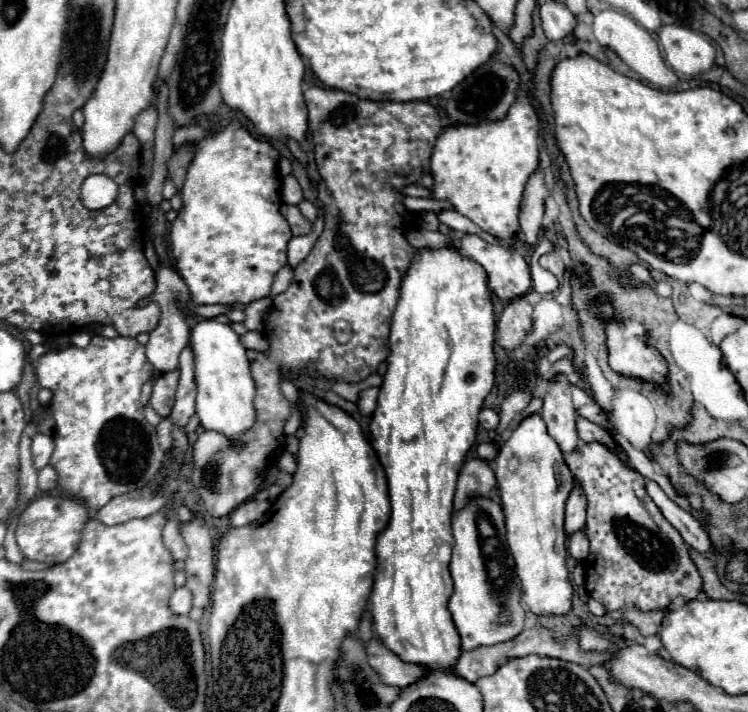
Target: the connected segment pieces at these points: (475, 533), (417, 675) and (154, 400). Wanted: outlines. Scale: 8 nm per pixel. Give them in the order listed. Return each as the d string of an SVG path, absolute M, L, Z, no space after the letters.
M472 496L462 510L452 514L452 534L454 534L454 548L452 548L450 574L454 580L454 592L450 596L448 610L452 612L454 624L462 638L462 650L474 650L478 646L492 646L496 642L512 640L524 630L526 610L522 606L520 578L516 576L514 558L506 542L504 514L500 502L488 496Z
M372 638L366 644L366 652L368 652L368 664L376 668L376 672L380 674L380 680L384 680L384 684L388 686L406 688L408 684L414 684L426 674L426 668L410 662L402 662L378 638Z
M180 370L164 372L154 380L154 392L152 392L152 398L150 398L150 406L160 416L168 416L172 412L174 394L176 394L176 386L178 386L178 376L180 376Z

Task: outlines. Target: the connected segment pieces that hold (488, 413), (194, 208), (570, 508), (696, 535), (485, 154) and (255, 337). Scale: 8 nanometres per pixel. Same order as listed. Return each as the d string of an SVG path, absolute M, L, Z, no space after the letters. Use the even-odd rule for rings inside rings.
M480 410L478 414L478 424L484 428L484 430L496 430L498 428L498 414L494 410Z
M240 122L228 124L216 138L198 142L180 190L184 204L170 230L172 264L184 278L194 304L250 304L270 294L276 272L286 264L286 244L292 238L290 226L280 214L280 188L278 152L270 142L250 136Z
M576 484L566 502L566 522L564 522L566 536L572 536L574 532L582 530L584 520L586 520L586 498L582 494L582 488Z
M648 480L644 484L644 488L646 488L648 496L654 500L654 504L660 508L660 512L664 514L664 518L680 532L680 536L684 538L684 542L690 548L694 548L698 552L712 552L708 534L704 532L702 524L692 514L684 512L676 502L672 502L656 482Z
M520 88L516 104L512 104L504 120L444 128L432 154L432 192L436 200L450 200L456 212L470 218L484 232L498 238L520 236L520 200L524 186L536 168L538 118L526 98L526 90Z
M258 330L246 332L246 334L242 336L242 344L244 344L246 348L258 350L258 352L266 352L266 350L268 350L268 342L266 342L266 338L262 336L262 332L258 332Z

